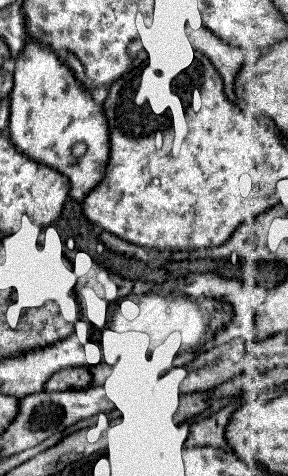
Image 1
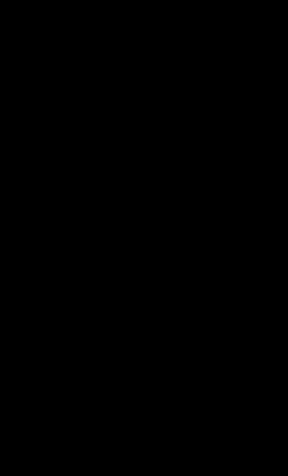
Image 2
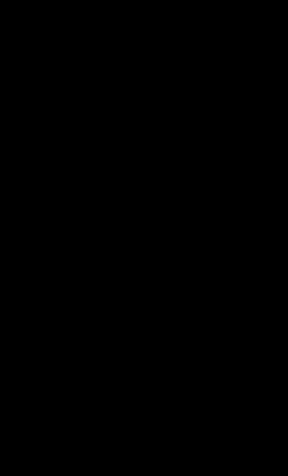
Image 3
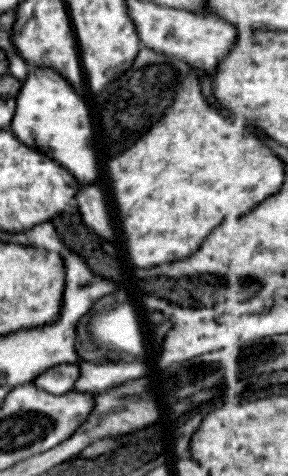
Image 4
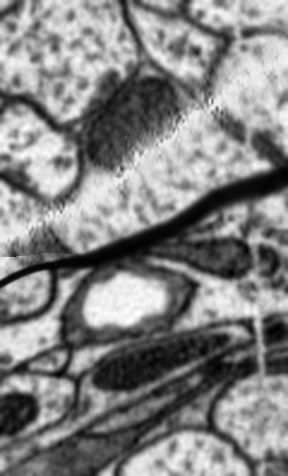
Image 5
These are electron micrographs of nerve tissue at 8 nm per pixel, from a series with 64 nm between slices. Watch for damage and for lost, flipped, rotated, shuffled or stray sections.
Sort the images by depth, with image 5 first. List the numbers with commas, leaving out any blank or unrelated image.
5, 4, 1

